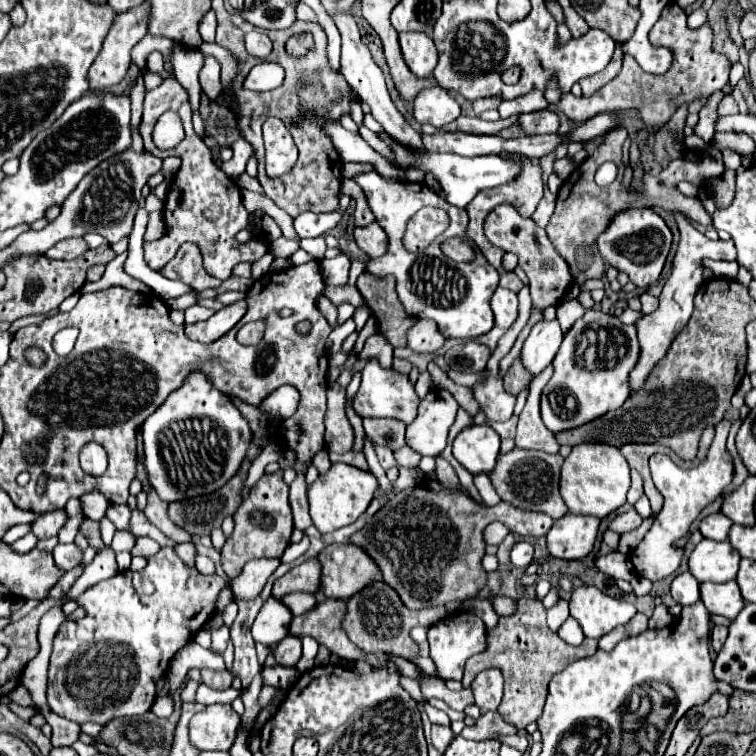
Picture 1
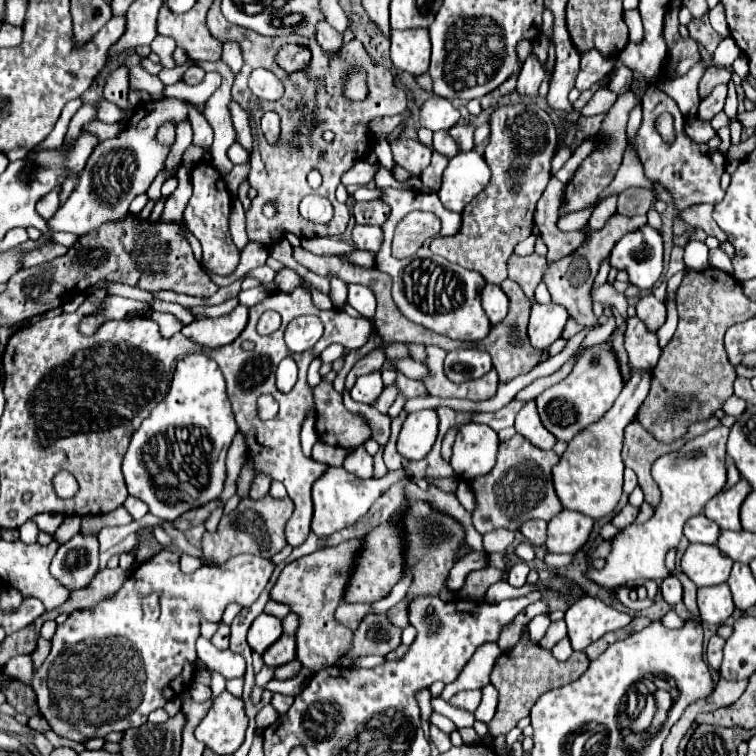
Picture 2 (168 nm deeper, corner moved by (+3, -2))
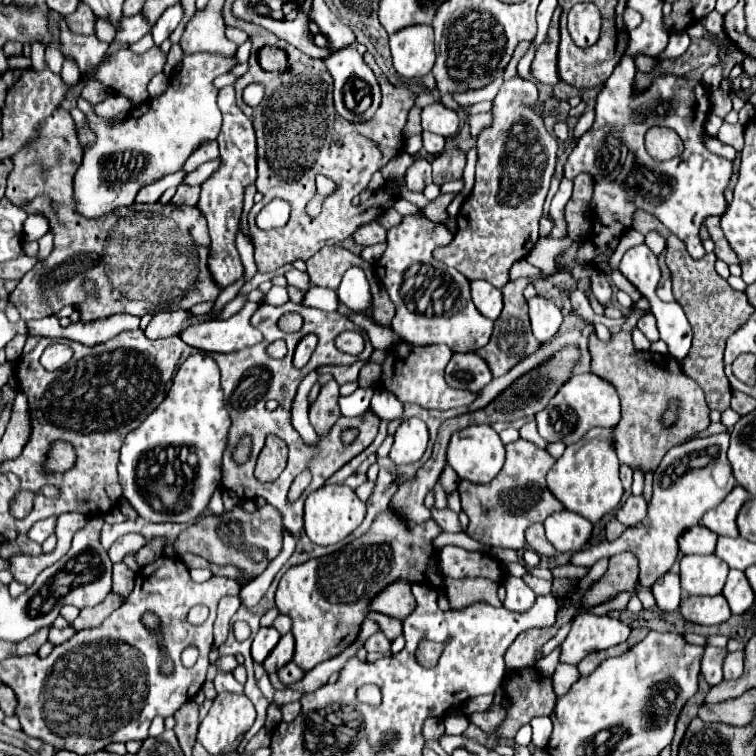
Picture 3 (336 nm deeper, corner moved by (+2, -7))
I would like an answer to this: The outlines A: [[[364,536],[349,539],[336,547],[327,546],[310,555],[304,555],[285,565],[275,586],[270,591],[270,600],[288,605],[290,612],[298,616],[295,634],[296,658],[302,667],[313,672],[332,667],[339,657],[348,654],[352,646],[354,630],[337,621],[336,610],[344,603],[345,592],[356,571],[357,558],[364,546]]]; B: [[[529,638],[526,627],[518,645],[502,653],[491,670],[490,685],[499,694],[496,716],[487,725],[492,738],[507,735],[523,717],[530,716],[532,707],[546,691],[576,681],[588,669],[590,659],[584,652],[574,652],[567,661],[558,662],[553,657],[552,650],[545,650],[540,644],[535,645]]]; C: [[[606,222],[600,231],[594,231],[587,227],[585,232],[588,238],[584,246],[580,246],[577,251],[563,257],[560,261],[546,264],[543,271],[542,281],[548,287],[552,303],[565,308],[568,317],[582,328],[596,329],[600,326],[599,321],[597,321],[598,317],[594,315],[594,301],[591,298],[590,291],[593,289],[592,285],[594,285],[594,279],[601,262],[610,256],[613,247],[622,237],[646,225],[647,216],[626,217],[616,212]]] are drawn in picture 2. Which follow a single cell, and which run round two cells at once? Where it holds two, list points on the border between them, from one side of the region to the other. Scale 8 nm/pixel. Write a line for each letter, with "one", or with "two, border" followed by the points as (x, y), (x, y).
A: one
B: one
C: one

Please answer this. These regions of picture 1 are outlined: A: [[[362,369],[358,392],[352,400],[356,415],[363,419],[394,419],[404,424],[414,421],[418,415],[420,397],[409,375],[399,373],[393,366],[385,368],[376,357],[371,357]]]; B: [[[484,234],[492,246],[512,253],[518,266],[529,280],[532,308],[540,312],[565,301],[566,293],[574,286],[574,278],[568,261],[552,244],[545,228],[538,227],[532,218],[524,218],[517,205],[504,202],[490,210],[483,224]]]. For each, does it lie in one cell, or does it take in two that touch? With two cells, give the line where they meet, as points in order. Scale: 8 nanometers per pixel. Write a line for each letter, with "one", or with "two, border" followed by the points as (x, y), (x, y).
A: one
B: one

